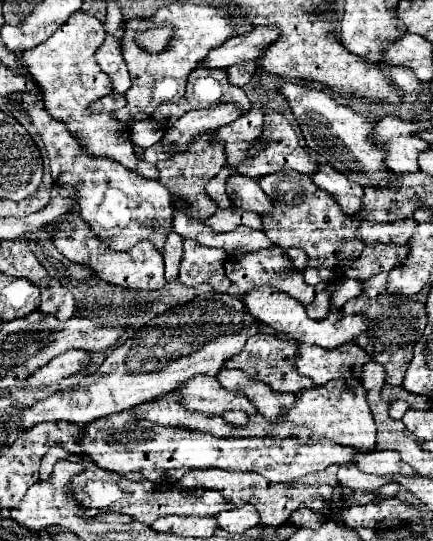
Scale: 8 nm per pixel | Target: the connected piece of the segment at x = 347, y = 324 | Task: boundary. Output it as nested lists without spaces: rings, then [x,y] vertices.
[[[261,287],[261,289],[253,289],[249,293],[245,293],[245,305],[249,309],[249,313],[259,319],[265,325],[271,325],[275,331],[285,331],[291,339],[301,341],[301,343],[311,343],[311,345],[321,345],[325,349],[335,349],[347,341],[357,339],[361,333],[367,331],[369,327],[369,317],[365,315],[343,315],[343,313],[331,313],[325,321],[311,321],[309,317],[299,317],[301,313],[301,305],[297,303],[297,299],[291,299],[289,295],[275,291],[271,287]]]

